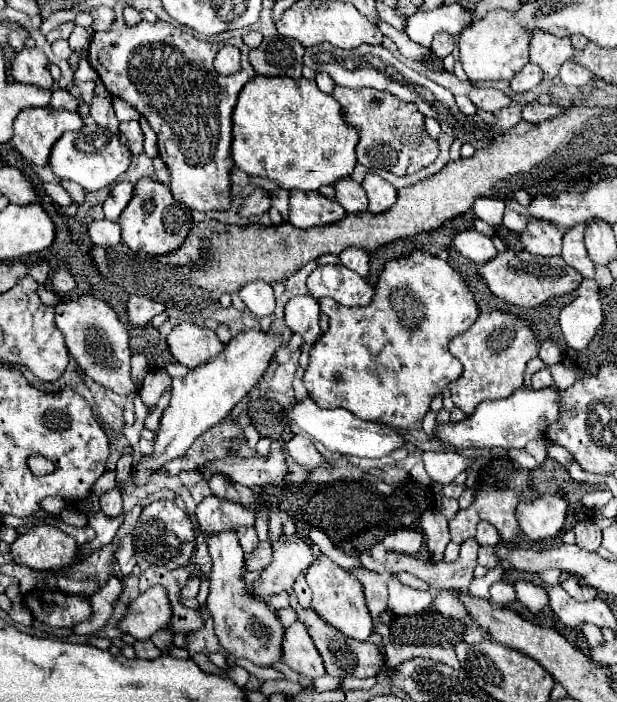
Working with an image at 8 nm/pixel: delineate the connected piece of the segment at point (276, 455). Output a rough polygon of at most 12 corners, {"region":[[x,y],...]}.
{"region":[[284,442],[268,456],[230,456],[206,462],[208,480],[220,472],[248,488],[286,486]]}

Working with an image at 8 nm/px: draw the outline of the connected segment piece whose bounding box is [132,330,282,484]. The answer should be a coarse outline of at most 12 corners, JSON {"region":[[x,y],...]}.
{"region":[[238,332],[220,356],[172,378],[154,456],[184,456],[260,382],[278,334]]}

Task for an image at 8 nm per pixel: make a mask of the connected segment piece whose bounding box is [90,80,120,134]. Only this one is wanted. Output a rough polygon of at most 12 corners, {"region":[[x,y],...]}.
{"region":[[96,82],[90,116],[118,134],[112,96]]}

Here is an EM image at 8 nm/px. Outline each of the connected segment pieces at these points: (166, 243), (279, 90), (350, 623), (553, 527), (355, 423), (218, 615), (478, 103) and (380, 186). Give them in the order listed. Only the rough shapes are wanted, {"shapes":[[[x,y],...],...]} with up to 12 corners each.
{"shapes":[[[142,178],[120,214],[122,242],[160,256],[184,242],[192,212]],[[252,78],[234,166],[286,190],[352,174],[360,134],[308,78]],[[328,556],[308,568],[312,608],[354,640],[374,626],[364,588]],[[562,496],[518,502],[516,520],[530,540],[560,534]],[[310,398],[286,416],[332,452],[382,458],[406,444],[378,422]],[[234,530],[206,538],[208,610],[226,652],[280,662],[284,628],[244,582]],[[472,88],[468,98],[476,108],[498,112],[510,104],[500,90]],[[376,174],[362,188],[368,212],[386,212],[396,202],[396,188]]]}

